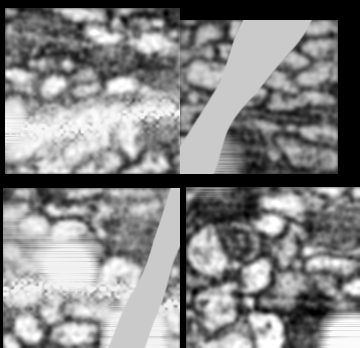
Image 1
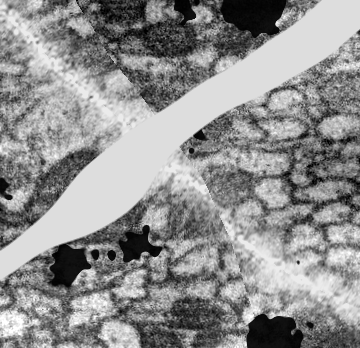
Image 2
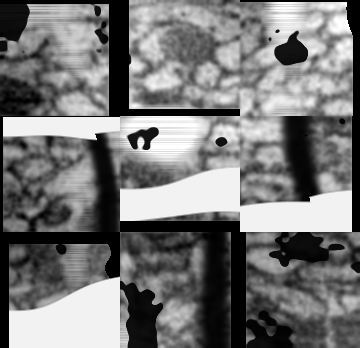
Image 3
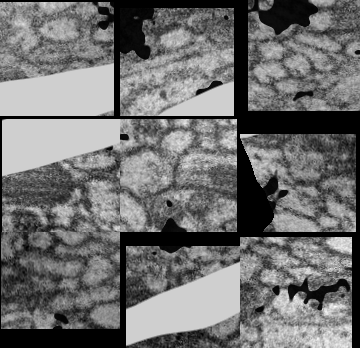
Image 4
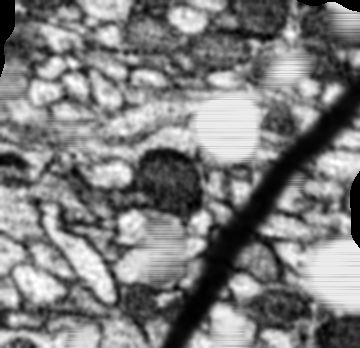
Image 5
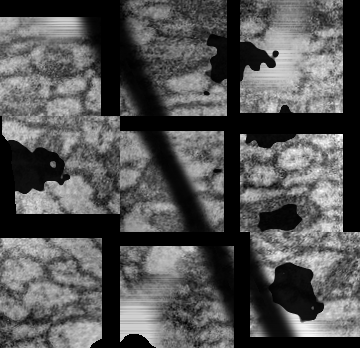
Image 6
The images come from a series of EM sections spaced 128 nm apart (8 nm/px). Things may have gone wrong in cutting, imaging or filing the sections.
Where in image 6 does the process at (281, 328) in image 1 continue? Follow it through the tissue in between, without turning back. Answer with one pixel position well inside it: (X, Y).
(77, 196)

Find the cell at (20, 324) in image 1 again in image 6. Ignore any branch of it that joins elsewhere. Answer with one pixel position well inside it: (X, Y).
(297, 157)

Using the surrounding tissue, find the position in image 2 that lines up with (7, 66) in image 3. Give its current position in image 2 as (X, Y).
(201, 280)

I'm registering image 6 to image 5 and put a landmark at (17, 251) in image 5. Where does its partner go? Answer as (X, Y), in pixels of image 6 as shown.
(18, 264)

